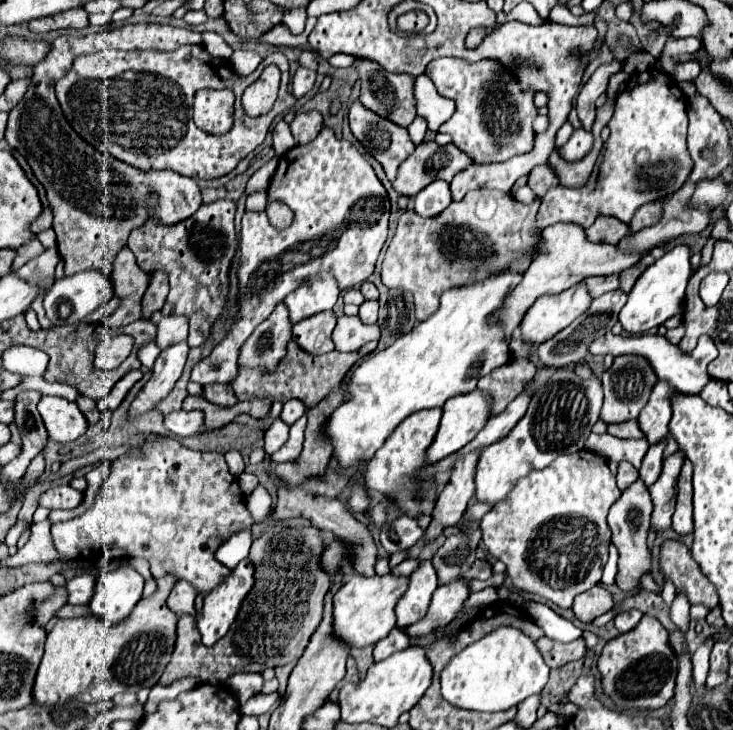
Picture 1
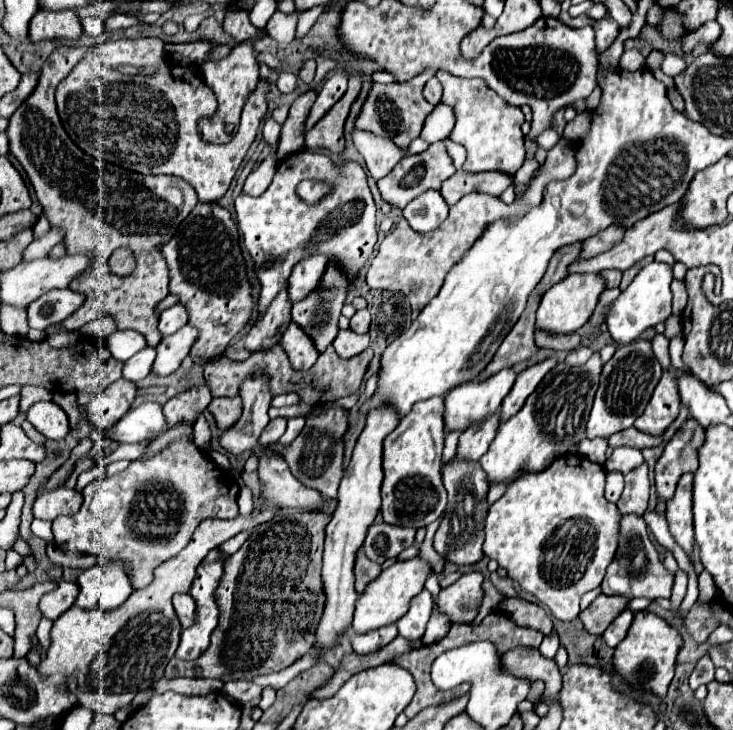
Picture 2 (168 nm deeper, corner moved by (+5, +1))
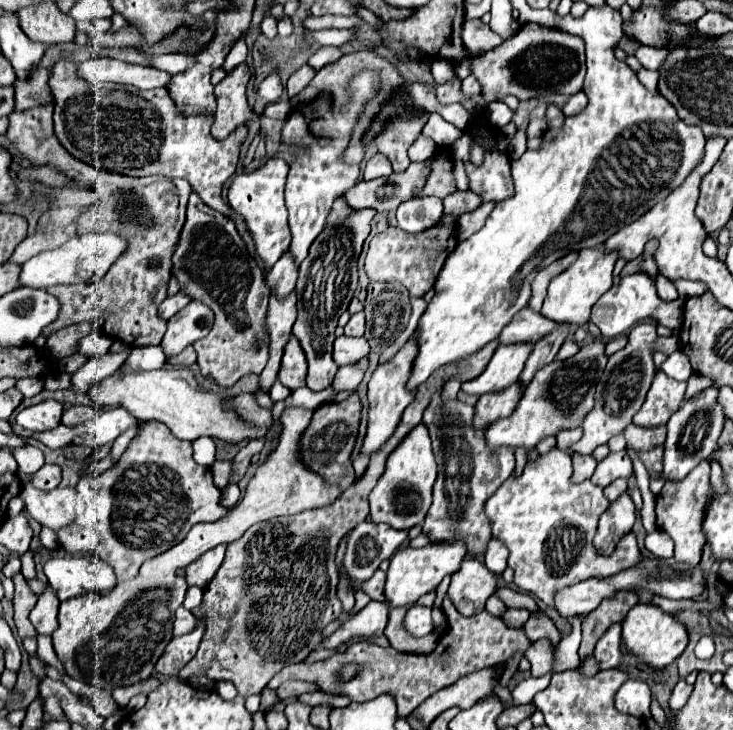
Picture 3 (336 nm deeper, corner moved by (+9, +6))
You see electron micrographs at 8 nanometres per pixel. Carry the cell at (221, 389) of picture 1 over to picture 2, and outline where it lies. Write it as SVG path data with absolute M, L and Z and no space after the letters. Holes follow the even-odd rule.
M240 396L234 398L212 398L208 410L214 414L218 428L226 430L232 428L234 422L238 422L240 414L242 414L242 400Z

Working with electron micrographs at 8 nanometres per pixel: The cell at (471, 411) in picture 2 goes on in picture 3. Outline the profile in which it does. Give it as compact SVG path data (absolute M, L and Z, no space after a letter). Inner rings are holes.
M500 345L492 361L484 369L484 373L472 381L462 383L462 391L486 395L486 393L506 389L506 385L512 385L518 381L530 351L532 351L532 345Z

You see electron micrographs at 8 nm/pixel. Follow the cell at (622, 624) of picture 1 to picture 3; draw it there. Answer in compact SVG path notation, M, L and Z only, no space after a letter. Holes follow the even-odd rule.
M612 625L610 631L606 631L596 649L594 649L594 657L600 665L600 669L612 669L612 667L618 667L620 661L622 661L622 653L620 653L620 631L622 631L622 625Z

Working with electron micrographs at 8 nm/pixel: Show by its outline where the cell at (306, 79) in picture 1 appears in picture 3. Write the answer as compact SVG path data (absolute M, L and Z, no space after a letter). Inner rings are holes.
M270 73L270 75L258 85L258 99L256 99L254 111L256 111L256 113L262 113L268 103L274 103L274 101L280 99L282 91L284 91L284 87L282 87L282 81L280 81L278 73Z

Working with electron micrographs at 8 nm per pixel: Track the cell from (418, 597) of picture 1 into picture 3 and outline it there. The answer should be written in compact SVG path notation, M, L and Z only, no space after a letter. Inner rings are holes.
M412 605L404 617L404 629L414 637L424 637L432 631L432 617L430 607L426 605Z

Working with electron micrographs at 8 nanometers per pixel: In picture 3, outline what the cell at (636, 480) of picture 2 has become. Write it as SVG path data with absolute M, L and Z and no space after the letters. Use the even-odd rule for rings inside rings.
M622 493L618 501L612 501L610 507L602 513L600 523L598 523L598 533L594 537L594 545L600 553L610 553L616 545L616 541L632 529L636 521L636 511L634 511L634 501L630 493Z

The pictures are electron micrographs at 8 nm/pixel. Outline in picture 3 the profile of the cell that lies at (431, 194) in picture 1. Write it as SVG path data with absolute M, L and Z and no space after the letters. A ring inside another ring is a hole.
M412 197L396 211L398 227L406 233L420 233L442 217L442 201L438 197Z

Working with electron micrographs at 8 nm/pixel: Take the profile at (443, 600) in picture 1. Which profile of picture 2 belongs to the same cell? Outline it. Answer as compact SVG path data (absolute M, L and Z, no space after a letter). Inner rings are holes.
M470 572L462 574L450 588L440 590L438 606L450 616L450 622L470 624L478 616L484 598L482 582L484 576L480 572Z

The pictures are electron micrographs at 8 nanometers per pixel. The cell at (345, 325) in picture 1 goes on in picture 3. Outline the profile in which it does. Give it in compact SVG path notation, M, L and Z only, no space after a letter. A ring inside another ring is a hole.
M340 335L334 341L334 361L338 365L352 365L358 359L366 357L370 351L368 341L364 337L346 337Z

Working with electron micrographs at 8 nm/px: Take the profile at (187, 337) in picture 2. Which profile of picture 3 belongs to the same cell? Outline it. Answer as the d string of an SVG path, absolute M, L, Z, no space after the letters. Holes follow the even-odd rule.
M190 301L168 321L168 331L160 343L166 357L174 357L194 341L206 337L212 329L214 313L200 301Z

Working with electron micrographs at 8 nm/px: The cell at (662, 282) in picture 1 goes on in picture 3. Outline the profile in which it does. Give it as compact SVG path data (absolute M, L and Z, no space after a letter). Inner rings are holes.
M634 273L630 277L624 277L616 287L612 287L608 293L604 293L592 309L592 323L600 327L602 337L606 339L614 339L618 335L628 333L630 327L634 327L636 323L644 321L644 319L654 319L656 323L668 327L668 329L678 329L680 321L682 321L682 303L668 303L662 301L656 293L656 283L652 277L648 277L646 273Z

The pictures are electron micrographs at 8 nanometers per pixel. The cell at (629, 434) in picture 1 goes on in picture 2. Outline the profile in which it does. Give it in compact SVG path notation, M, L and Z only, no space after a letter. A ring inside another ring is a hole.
M636 428L624 430L622 434L614 434L614 438L608 438L610 448L618 448L618 446L630 446L630 448L644 450L644 448L660 446L662 442L664 442L664 440L662 440L662 436L650 436L650 434L644 434L644 432L636 430Z

